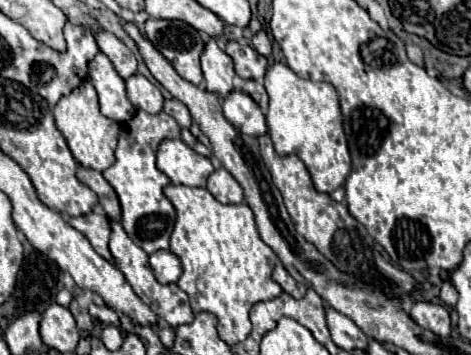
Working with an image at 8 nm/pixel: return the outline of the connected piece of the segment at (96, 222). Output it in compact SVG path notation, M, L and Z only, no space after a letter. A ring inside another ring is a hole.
M87 212L83 216L69 218L69 224L75 230L79 230L91 242L91 246L95 248L97 254L101 254L109 262L113 260L111 258L111 252L107 248L107 242L109 242L109 224L107 224L107 218L103 214Z

